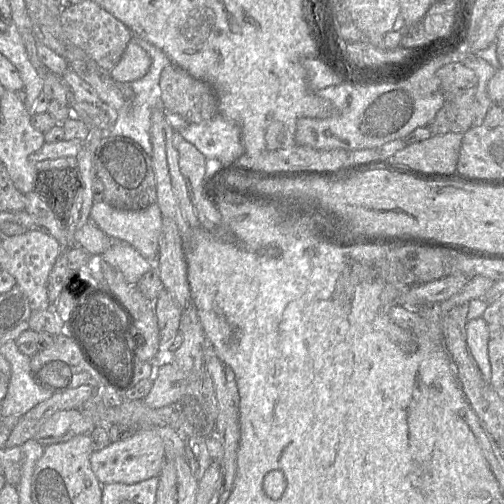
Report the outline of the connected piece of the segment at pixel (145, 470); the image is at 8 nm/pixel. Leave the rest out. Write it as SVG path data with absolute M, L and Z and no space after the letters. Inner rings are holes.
M140 428L123 440L110 442L104 449L92 452L91 468L103 484L136 484L143 480L158 477L166 461L165 448L161 437L150 428Z

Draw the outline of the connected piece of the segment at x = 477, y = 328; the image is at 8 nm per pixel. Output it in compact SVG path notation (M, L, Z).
M483 318L472 319L466 325L466 343L482 378L490 384L491 364L488 356L489 329Z

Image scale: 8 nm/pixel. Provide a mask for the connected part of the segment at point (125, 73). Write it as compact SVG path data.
M130 40L110 75L118 84L129 84L145 76L150 65L151 60L146 51Z

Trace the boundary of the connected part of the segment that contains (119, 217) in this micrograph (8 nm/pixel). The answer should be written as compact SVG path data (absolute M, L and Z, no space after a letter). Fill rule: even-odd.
M105 202L94 203L90 221L113 240L130 244L156 267L163 222L157 203L142 210L121 210Z

